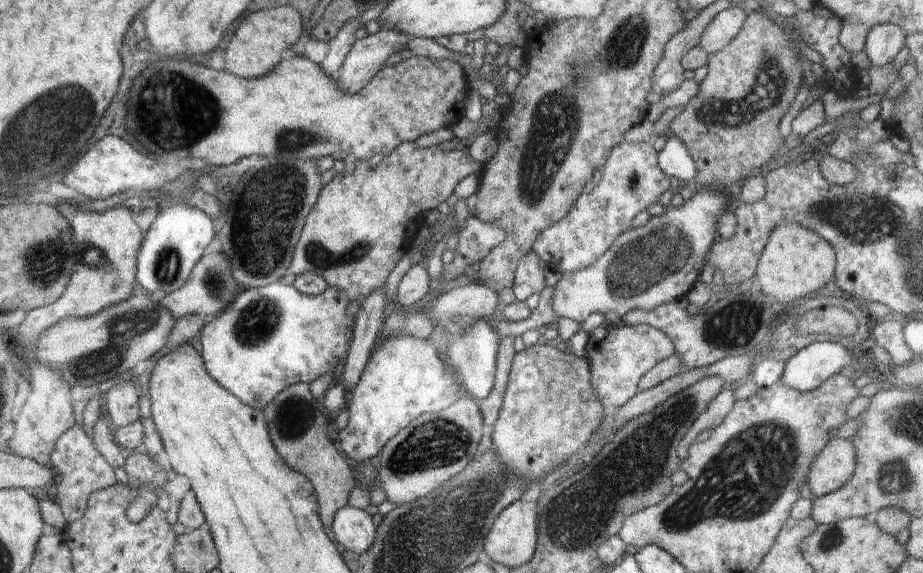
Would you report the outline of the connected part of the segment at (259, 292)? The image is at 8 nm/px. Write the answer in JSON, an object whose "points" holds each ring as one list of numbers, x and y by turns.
{"points":[[281,281,260,288,243,289,227,309,222,310,222,312,206,321,204,328,201,330,201,335,198,335,198,351,201,354,202,362,204,362,204,368,206,368,206,372,216,380,224,390,231,392,238,400,244,402,244,404,248,404,248,406,262,411,263,408,266,408,266,406,272,402,276,394,282,392,287,386,292,386,292,384,296,384,296,382,308,382,308,384,310,384,310,382,314,382,314,380,326,374,334,372,339,361,346,358,348,348,350,348,350,342,352,342,352,332,355,323,355,318,349,318,346,314,349,302,350,300,344,292,340,292,338,288,332,288,330,286,327,286,322,294,316,296,302,294,294,285,289,285]]}

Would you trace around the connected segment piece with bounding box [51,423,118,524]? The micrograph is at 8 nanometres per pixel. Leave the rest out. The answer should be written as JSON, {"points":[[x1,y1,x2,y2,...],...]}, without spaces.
{"points":[[76,423,55,444,51,462,54,472,58,474,58,480,54,482,51,495,62,509,68,524,84,516,87,500,92,492,118,484,113,466,104,460,104,457,96,450,93,440,86,435,82,426]]}

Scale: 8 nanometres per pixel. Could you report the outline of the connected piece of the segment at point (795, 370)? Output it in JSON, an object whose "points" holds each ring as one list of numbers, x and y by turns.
{"points":[[814,341,785,362,780,382,798,392,812,392,844,366,858,366,863,355,850,354,835,342]]}

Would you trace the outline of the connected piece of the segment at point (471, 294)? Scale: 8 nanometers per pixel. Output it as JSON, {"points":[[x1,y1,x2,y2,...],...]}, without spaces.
{"points":[[465,285,465,286,457,286,456,288,452,288,452,290,448,290,446,294,442,294,438,300,436,300,436,304,434,304,434,308,432,308,432,312,430,312,430,316,434,318,438,323,444,323,445,321,449,321,451,318,458,316,459,318,464,318,465,320,491,320,492,314,498,310,500,306,498,305,498,294,496,291,491,290,490,287,486,285]]}

